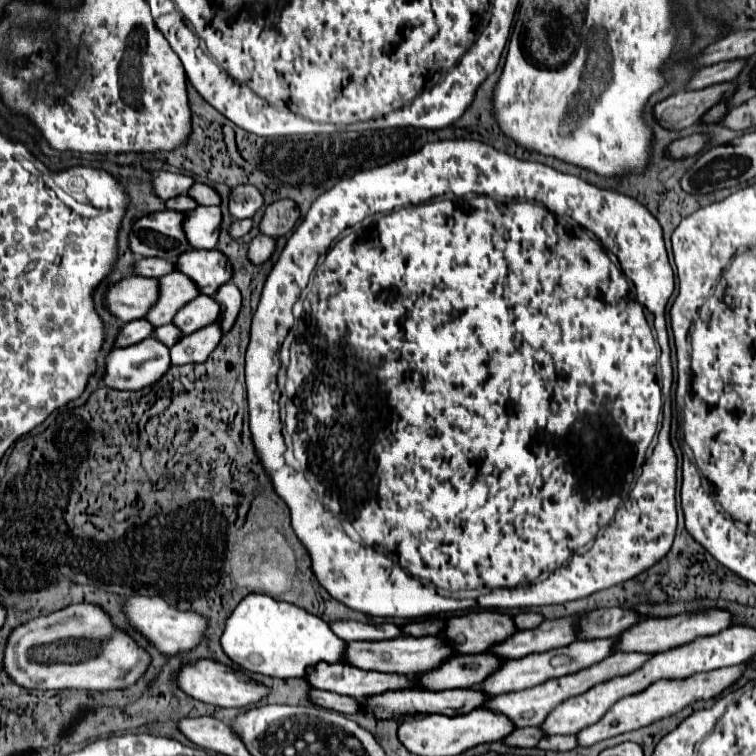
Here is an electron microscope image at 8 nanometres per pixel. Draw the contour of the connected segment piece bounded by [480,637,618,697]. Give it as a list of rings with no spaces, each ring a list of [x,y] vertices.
[[[612,637],[612,639],[578,639],[566,647],[560,647],[560,649],[552,649],[552,651],[544,651],[544,653],[532,653],[532,655],[526,655],[522,659],[504,661],[502,669],[498,669],[494,675],[490,675],[490,679],[486,679],[480,685],[480,689],[494,697],[494,695],[510,693],[510,691],[530,689],[530,687],[536,687],[536,685],[548,681],[548,679],[556,679],[556,677],[570,675],[574,671],[582,671],[582,669],[606,659],[610,655],[610,651],[614,651],[616,639],[618,637]]]

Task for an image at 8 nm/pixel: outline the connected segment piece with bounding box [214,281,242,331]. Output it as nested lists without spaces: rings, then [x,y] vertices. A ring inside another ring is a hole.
[[[230,281],[230,283],[224,283],[218,293],[214,295],[218,299],[218,303],[222,303],[222,329],[224,331],[230,331],[238,313],[240,313],[240,307],[242,307],[242,295],[238,291],[238,287]]]

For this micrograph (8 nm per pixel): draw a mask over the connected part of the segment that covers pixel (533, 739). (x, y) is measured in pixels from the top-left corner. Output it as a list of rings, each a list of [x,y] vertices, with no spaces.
[[[522,727],[522,729],[514,729],[504,741],[514,747],[536,747],[544,735],[546,733],[542,727]]]

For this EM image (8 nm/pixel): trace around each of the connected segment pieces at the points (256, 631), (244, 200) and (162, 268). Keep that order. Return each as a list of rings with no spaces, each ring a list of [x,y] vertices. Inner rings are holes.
[[[250,593],[242,599],[230,615],[222,635],[222,649],[232,661],[250,673],[262,673],[278,679],[304,677],[306,669],[316,667],[320,661],[340,663],[344,661],[346,645],[348,643],[334,635],[326,621],[296,605],[274,601],[260,593]]]
[[[238,185],[230,195],[230,213],[236,219],[252,217],[264,205],[264,197],[254,185]]]
[[[150,257],[150,259],[140,259],[136,263],[136,271],[134,273],[160,279],[160,277],[172,273],[172,271],[176,271],[176,263],[166,261],[166,259],[158,259],[158,257]]]

